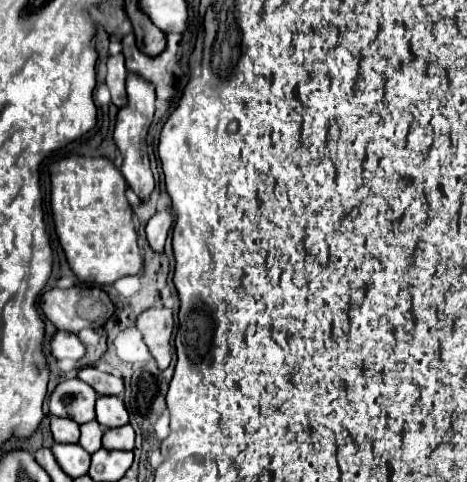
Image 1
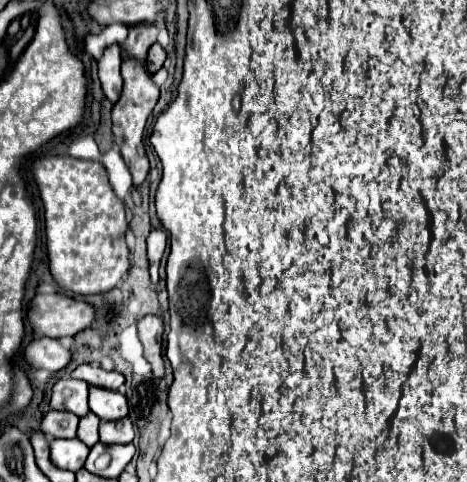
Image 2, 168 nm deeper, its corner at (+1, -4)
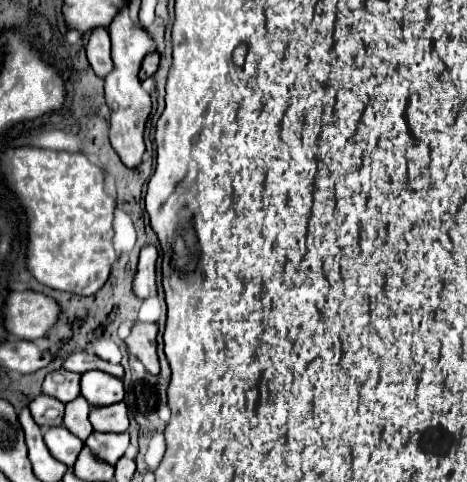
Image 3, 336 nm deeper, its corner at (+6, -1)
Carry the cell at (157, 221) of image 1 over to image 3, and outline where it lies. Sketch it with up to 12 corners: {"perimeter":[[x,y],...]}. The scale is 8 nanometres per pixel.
{"perimeter":[[156,246],[140,252],[134,276],[138,298],[156,294]]}

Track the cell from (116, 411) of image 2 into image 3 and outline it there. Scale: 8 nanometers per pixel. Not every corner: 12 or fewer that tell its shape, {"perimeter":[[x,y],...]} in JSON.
{"perimeter":[[90,370],[82,374],[82,396],[90,406],[124,398],[122,380]]}

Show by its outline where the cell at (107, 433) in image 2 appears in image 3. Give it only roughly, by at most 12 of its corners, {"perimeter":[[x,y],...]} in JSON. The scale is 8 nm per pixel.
{"perimeter":[[124,402],[92,408],[96,432],[126,432]]}

